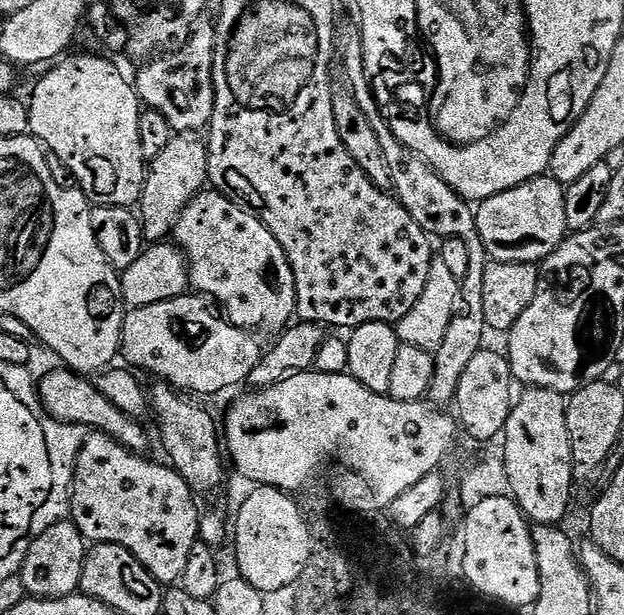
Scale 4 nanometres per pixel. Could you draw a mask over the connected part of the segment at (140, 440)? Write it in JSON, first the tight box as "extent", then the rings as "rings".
{"extent":[39,366,149,454],"rings":[[[57,366],[54,372],[49,372],[45,377],[40,377],[39,391],[41,405],[49,411],[50,416],[63,421],[64,424],[80,424],[86,430],[106,432],[113,440],[119,441],[124,448],[141,454],[149,444],[149,436],[140,419],[133,419],[123,410],[119,410],[114,402],[99,391],[92,379],[86,378],[80,372],[73,372],[64,366]]]}

